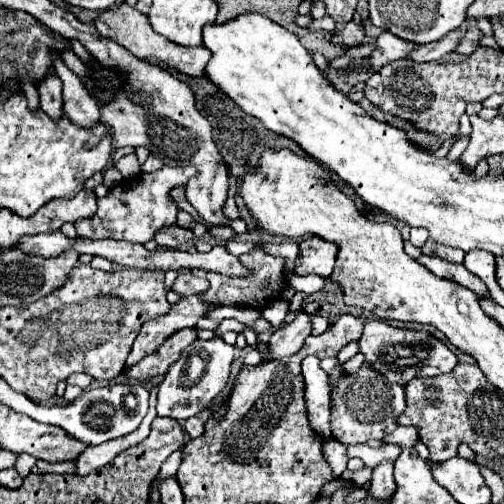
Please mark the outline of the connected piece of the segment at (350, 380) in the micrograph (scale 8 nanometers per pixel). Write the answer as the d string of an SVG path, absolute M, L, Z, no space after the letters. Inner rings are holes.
M361 367L355 375L343 375L339 387L333 389L331 397L335 399L335 405L331 409L331 433L343 445L383 439L397 427L397 415L405 411L405 387L387 383L385 377L371 367Z

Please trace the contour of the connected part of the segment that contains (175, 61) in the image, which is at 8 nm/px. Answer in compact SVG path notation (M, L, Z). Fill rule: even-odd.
M121 3L119 7L107 9L103 11L97 19L95 19L95 29L99 29L99 33L119 45L123 45L127 51L131 51L133 55L137 55L139 59L147 59L147 61L155 61L161 63L165 67L177 69L179 73L185 73L189 77L201 77L203 69L209 61L209 49L207 47L183 47L177 45L173 41L167 41L165 37L161 37L159 33L155 33L147 21L147 17L143 13L139 13L137 9L129 7L127 3Z

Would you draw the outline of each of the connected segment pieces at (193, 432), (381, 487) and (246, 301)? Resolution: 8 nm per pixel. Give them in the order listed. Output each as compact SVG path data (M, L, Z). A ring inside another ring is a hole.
M196 416L191 417L185 421L184 430L190 438L199 437L204 432L204 422Z
M381 463L377 469L373 469L373 481L369 487L369 493L375 499L387 501L391 499L395 489L395 481L393 481L393 463Z
M255 247L249 253L243 253L239 259L251 271L249 277L235 279L235 277L225 277L225 275L219 275L219 273L207 273L207 279L209 279L211 287L209 287L209 291L201 293L199 297L203 297L205 301L221 303L221 305L245 305L245 307L257 307L257 309L263 309L269 303L273 303L275 297L285 287L285 277L283 277L283 265L285 265L285 261L281 257L269 255L261 247Z

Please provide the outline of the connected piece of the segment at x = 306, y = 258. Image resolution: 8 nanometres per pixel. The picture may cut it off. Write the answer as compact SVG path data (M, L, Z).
M309 237L299 243L299 263L295 265L295 275L319 275L329 277L337 257L337 245L327 243L319 237Z

